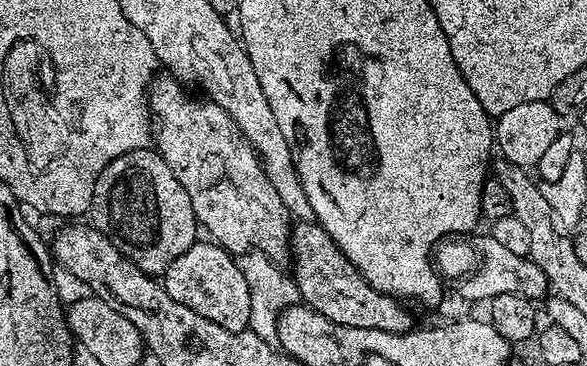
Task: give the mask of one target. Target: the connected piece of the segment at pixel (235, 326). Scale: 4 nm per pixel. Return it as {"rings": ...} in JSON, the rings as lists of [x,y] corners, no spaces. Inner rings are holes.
{"rings":[[[213,240],[194,242],[192,248],[184,252],[184,256],[176,256],[176,260],[172,260],[172,264],[166,270],[164,285],[172,300],[184,304],[184,308],[192,308],[192,312],[204,316],[204,320],[212,320],[212,324],[218,324],[220,328],[228,328],[228,332],[244,332],[250,325],[252,296],[248,292],[248,282],[240,272],[235,255],[230,254]]]}

